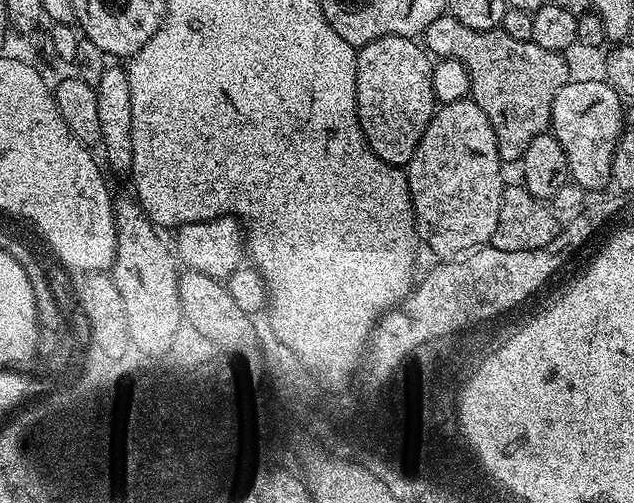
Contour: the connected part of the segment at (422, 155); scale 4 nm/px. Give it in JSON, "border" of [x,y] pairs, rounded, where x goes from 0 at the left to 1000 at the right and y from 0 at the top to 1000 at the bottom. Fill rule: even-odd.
{"border":[[[738,195],[708,203],[681,231],[651,314],[639,330],[639,340],[655,439],[666,451],[677,489],[688,495],[689,503],[715,503],[719,495],[749,485],[749,479],[762,477],[784,449],[797,372],[793,350],[787,344],[787,326],[790,328],[790,312],[784,298],[781,252],[749,199]]]}

